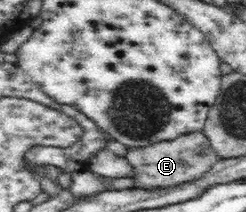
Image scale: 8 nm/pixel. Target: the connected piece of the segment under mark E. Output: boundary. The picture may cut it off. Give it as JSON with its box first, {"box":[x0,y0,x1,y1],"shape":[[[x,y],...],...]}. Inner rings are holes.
{"box":[124,132,218,191],"shape":[[[190,132],[182,134],[173,140],[161,141],[149,146],[127,148],[124,157],[131,166],[131,175],[135,181],[131,190],[157,191],[179,187],[180,184],[195,182],[203,178],[205,172],[218,161],[209,139],[202,133]]]}

